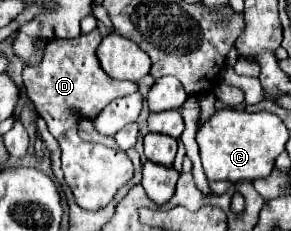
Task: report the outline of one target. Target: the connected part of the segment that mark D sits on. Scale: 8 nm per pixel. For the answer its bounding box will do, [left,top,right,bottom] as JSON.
[24,29,138,211]

